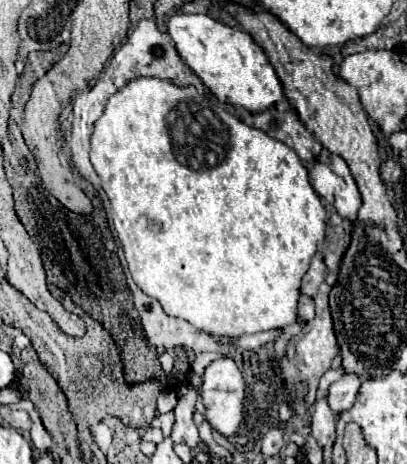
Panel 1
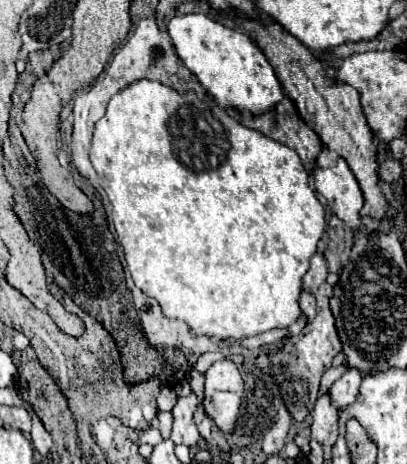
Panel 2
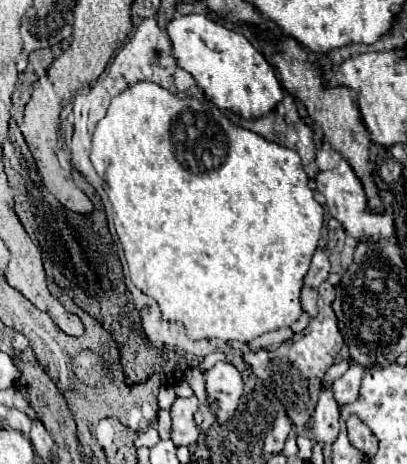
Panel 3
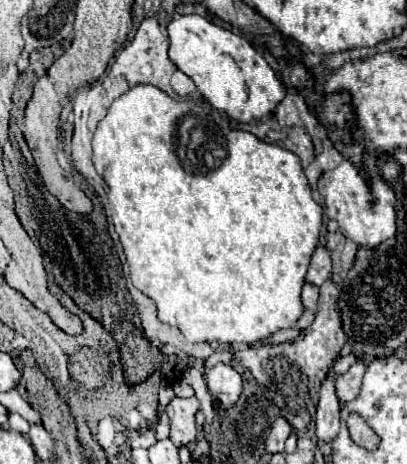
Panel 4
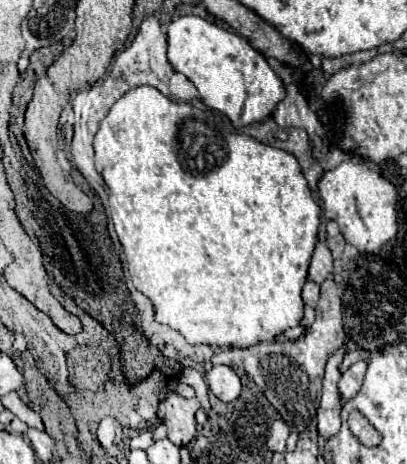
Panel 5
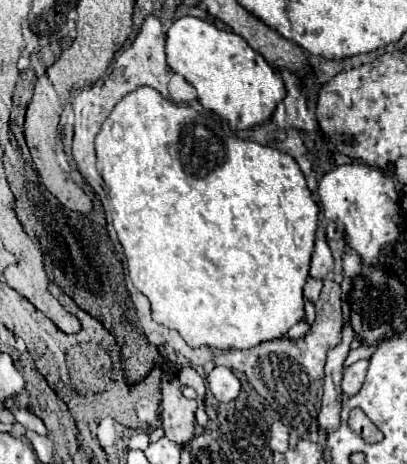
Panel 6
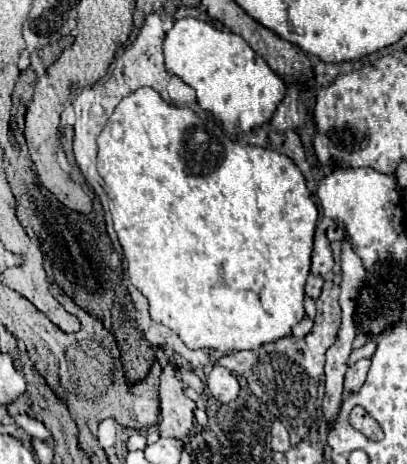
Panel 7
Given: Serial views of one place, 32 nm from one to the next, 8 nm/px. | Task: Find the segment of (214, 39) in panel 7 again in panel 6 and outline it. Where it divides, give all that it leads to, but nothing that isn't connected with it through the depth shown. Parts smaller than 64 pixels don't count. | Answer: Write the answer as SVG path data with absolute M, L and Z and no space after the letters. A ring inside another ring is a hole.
M194 16L178 18L170 26L166 34L166 60L172 72L184 76L198 90L200 104L226 120L234 132L268 122L278 102L286 96L282 78L242 36L218 30L214 24Z

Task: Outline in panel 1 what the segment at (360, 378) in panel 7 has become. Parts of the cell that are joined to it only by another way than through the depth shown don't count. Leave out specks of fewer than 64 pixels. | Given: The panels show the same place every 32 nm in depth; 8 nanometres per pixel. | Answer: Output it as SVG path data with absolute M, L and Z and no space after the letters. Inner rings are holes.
M354 372L344 374L328 390L328 404L330 404L330 408L336 414L352 408L352 404L356 400L356 394L358 394L358 388L360 388L360 378Z

